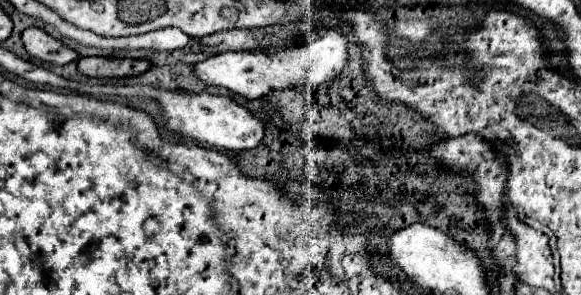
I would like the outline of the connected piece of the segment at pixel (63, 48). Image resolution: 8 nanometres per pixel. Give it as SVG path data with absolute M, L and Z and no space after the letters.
M29 27L23 31L23 43L29 55L47 63L65 65L65 63L77 61L79 57L77 51L69 49L67 45L63 45L61 41L57 41L55 37L47 35L43 29L37 29L37 27Z

